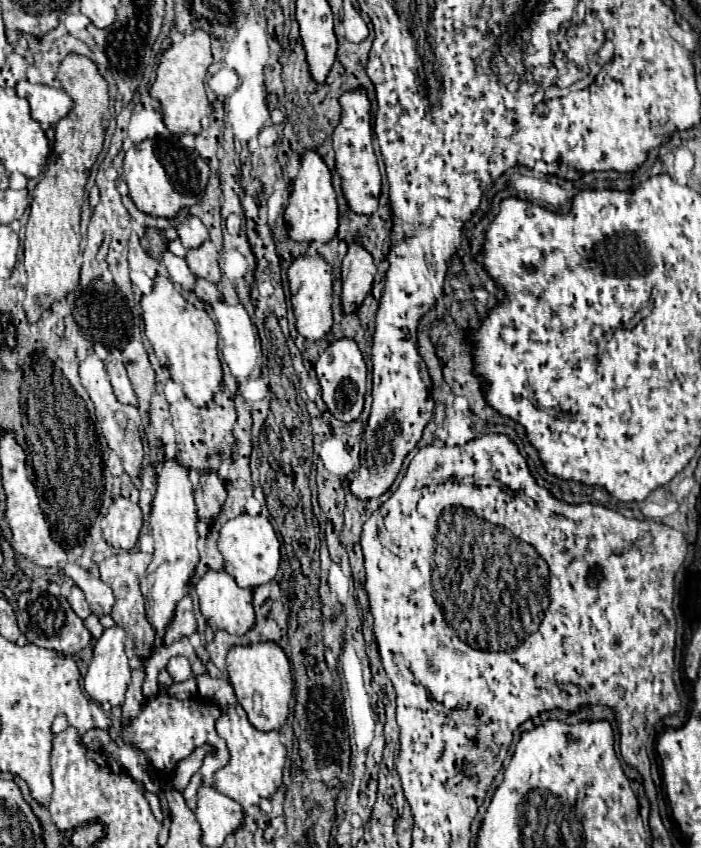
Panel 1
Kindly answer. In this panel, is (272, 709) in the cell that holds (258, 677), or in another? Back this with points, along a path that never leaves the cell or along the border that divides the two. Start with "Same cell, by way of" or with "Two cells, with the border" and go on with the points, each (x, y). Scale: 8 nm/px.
Same cell, by way of (269, 693)

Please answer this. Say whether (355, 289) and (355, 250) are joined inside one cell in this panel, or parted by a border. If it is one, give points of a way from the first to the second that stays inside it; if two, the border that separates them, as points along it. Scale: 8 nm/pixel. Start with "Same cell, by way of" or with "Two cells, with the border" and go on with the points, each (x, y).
Same cell, by way of (360, 271)

